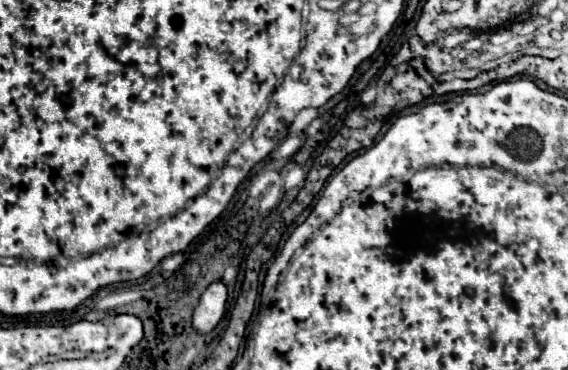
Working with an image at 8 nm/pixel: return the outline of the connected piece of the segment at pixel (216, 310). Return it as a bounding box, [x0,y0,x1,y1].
[192,280,228,332]

